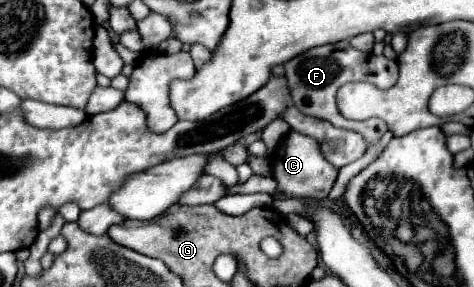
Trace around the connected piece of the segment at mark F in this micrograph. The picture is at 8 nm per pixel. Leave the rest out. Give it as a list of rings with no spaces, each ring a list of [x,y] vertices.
[[[340,41],[340,43],[332,43],[332,45],[324,45],[324,47],[314,47],[310,51],[304,51],[296,59],[288,61],[284,65],[284,69],[286,69],[288,87],[292,91],[294,107],[298,107],[304,115],[326,119],[334,127],[352,129],[352,131],[364,135],[368,145],[376,145],[380,141],[380,137],[388,131],[388,127],[386,127],[386,123],[382,119],[350,121],[350,119],[342,117],[340,111],[338,111],[338,105],[336,105],[336,91],[344,83],[350,83],[350,81],[366,81],[366,83],[376,85],[378,89],[390,89],[396,83],[396,79],[398,79],[398,65],[396,65],[396,61],[390,61],[386,57],[376,57],[372,53],[362,53],[362,51],[354,49],[354,47],[350,47],[348,41]]]

